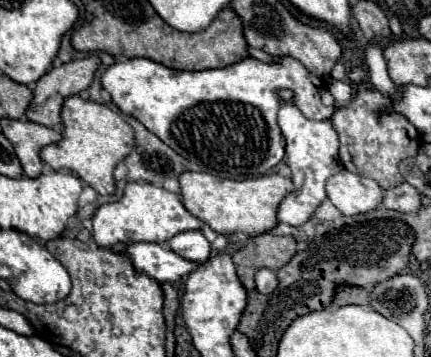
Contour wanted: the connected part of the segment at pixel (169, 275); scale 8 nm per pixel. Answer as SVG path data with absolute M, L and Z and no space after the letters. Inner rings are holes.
M132 243L124 253L134 261L134 267L140 273L148 273L158 283L178 281L180 277L192 273L202 265L198 261L188 261L180 257L160 243Z

